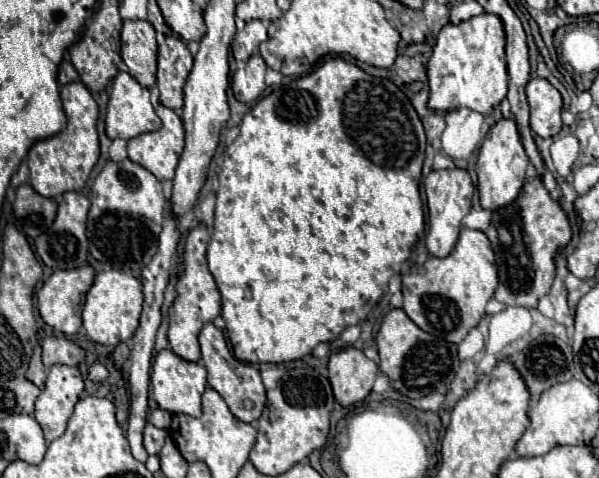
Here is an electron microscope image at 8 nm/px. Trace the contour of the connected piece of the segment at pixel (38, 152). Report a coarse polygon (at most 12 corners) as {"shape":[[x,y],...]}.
{"shape":[[61,88],[67,126],[33,144],[31,186],[45,198],[83,190],[99,160],[97,102]]}

